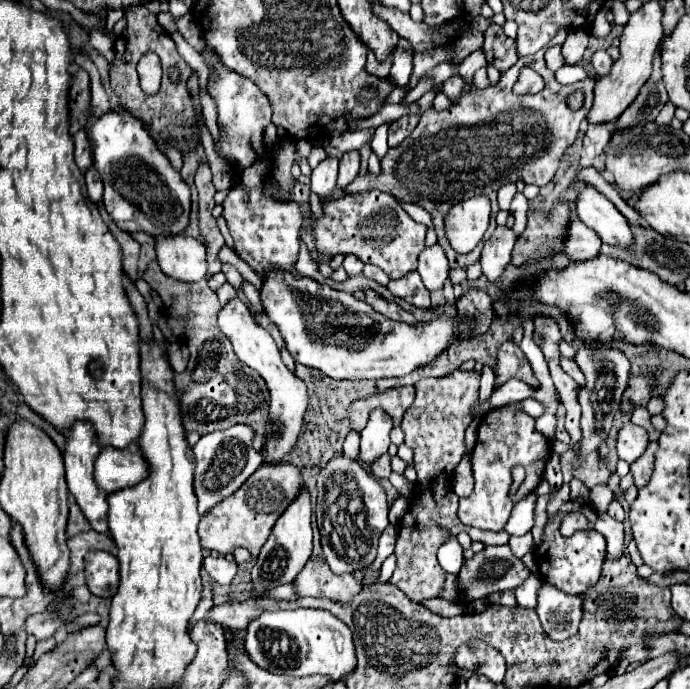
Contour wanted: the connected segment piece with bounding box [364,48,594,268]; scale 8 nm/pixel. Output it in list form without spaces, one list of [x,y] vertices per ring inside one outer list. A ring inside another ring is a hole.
[[[544,50],[536,52],[534,56],[526,56],[520,58],[516,66],[512,66],[506,74],[502,74],[498,86],[490,86],[486,90],[470,90],[466,92],[458,104],[450,106],[448,110],[442,112],[434,112],[428,110],[422,114],[418,126],[414,128],[414,132],[398,146],[390,148],[388,154],[380,160],[380,174],[374,176],[370,172],[366,172],[364,176],[368,178],[368,186],[376,188],[380,192],[392,194],[396,200],[400,202],[412,202],[422,206],[426,212],[430,212],[432,216],[432,224],[438,236],[438,244],[442,246],[442,250],[446,252],[446,258],[450,262],[450,268],[468,268],[470,264],[478,262],[484,247],[484,242],[492,236],[492,232],[496,229],[496,214],[498,214],[498,204],[496,204],[496,192],[500,190],[500,186],[504,186],[506,182],[518,182],[522,180],[524,184],[536,184],[536,186],[546,186],[562,160],[562,154],[566,152],[566,148],[570,148],[576,140],[578,134],[578,126],[584,120],[584,116],[588,114],[588,108],[592,106],[592,88],[594,82],[590,78],[570,84],[570,86],[562,86],[558,84],[556,76],[552,70],[546,68],[544,62]],[[524,66],[532,66],[538,68],[538,74],[546,80],[546,88],[534,96],[514,96],[512,86],[516,84],[520,70]],[[574,90],[582,90],[586,94],[584,106],[578,112],[568,110],[566,106],[566,98],[570,92]],[[530,110],[534,120],[520,120],[524,126],[524,136],[520,142],[508,142],[506,146],[512,148],[498,148],[498,150],[468,150],[468,130],[476,130],[480,136],[476,136],[478,144],[500,144],[502,146],[502,136],[494,134],[498,130],[498,122],[494,120],[498,114],[502,112],[524,112]],[[536,114],[544,116],[544,120],[536,120]],[[534,132],[534,150],[528,150],[530,146],[530,138]],[[470,196],[486,196],[491,202],[491,217],[489,227],[484,238],[476,247],[474,252],[470,252],[468,256],[460,256],[456,252],[450,250],[450,244],[446,242],[444,236],[444,216],[448,214],[448,208],[460,200],[466,200]]]

